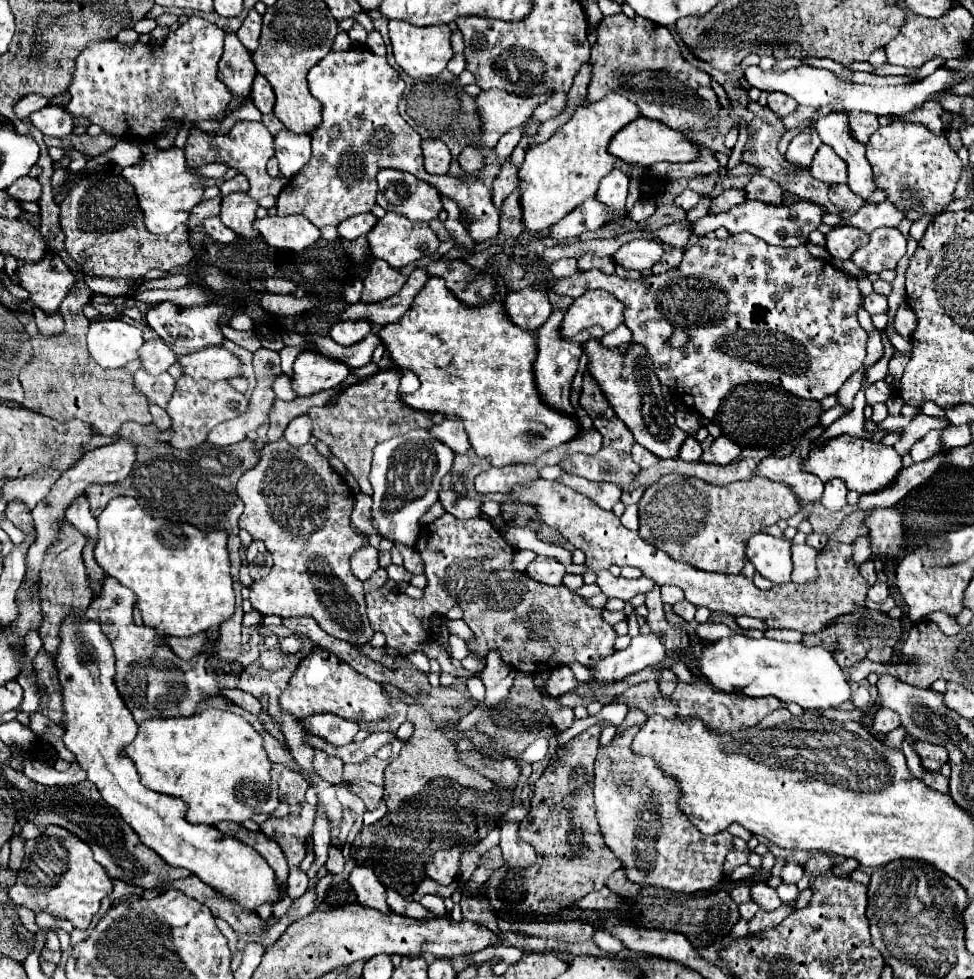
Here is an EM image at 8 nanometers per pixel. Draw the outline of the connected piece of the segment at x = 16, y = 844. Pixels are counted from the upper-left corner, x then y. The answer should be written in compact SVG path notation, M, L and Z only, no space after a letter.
M19 835L13 837L10 843L11 853L9 858L9 868L13 870L13 872L17 872L19 870L19 864L21 864L21 860L23 860L25 851L24 851L25 841L20 838Z

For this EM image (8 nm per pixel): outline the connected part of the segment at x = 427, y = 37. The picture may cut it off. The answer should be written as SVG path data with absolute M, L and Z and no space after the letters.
M389 20L389 38L393 46L393 56L403 72L407 72L411 78L421 78L421 76L437 76L441 70L445 70L447 62L453 56L451 50L451 30L449 26L413 26L409 22L399 22L399 20Z

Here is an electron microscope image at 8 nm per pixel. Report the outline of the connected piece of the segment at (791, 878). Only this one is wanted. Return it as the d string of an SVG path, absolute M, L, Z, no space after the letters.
M785 864L785 868L781 870L781 882L783 884L797 884L803 876L803 868L801 864Z

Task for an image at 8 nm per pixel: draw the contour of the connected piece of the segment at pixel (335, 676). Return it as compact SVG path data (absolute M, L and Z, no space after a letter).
M321 648L301 660L287 690L281 694L281 710L289 712L293 718L311 716L311 712L331 712L357 722L379 722L393 712L389 696L385 694L381 684L367 680L349 664L341 662L337 656Z

